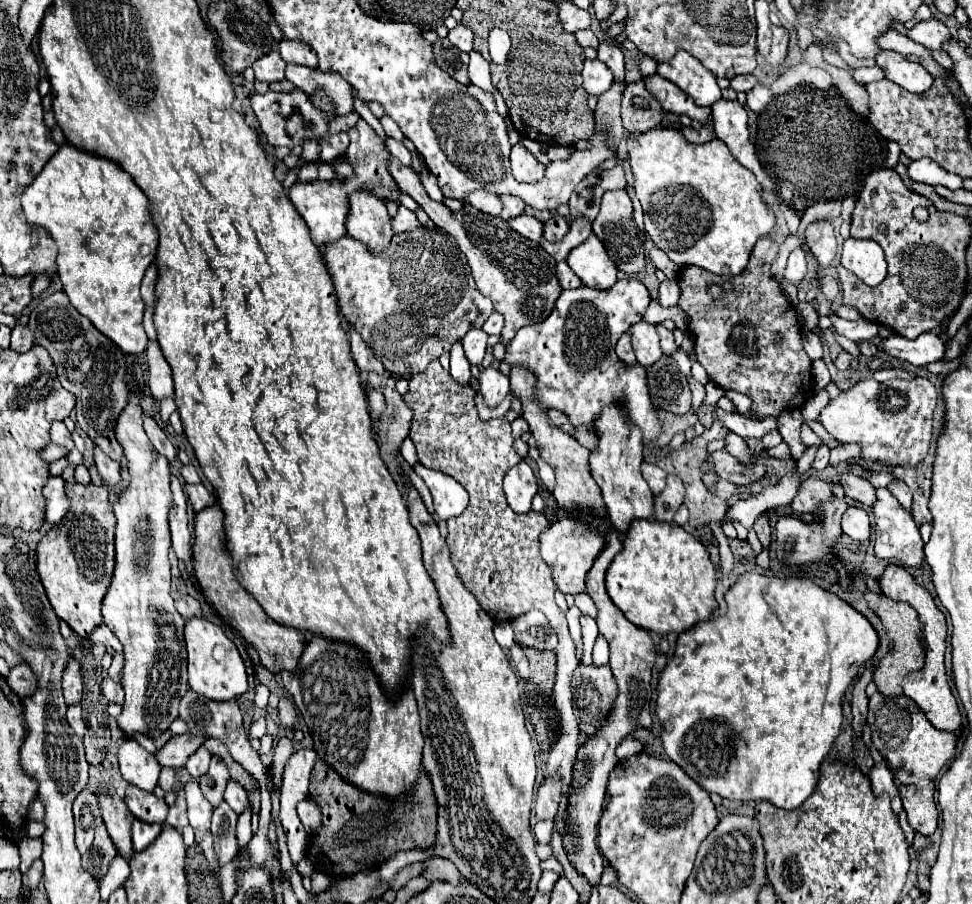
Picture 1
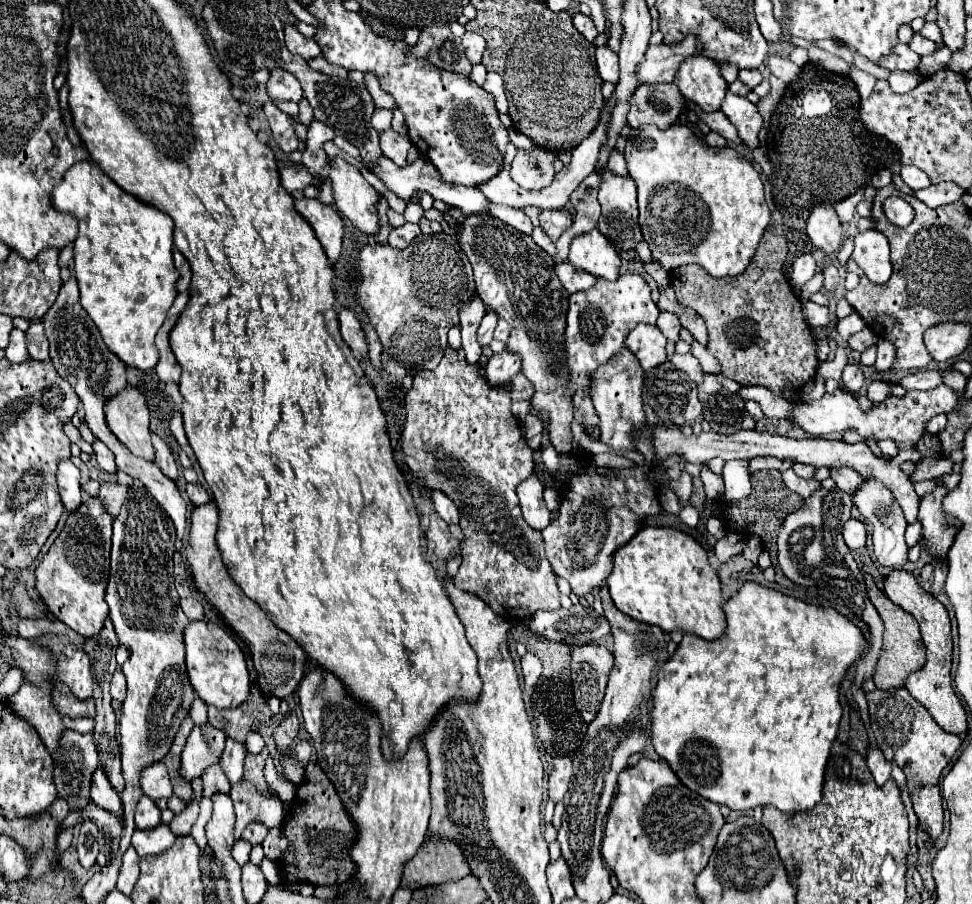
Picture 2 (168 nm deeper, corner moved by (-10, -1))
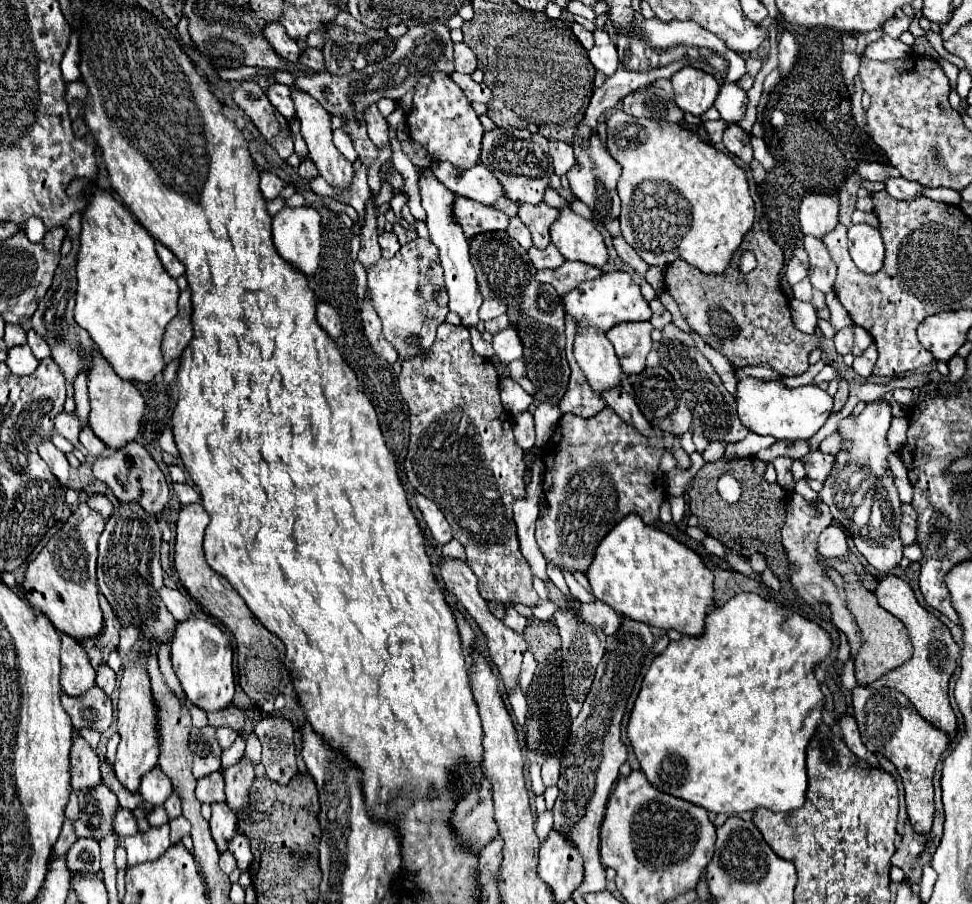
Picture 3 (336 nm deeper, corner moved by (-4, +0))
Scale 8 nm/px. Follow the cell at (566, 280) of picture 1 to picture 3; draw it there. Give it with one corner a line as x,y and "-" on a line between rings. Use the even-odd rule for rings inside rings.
565,261
561,267
557,269
541,269
537,271
537,279
543,283
549,283
555,287
555,291
563,297
569,291
573,291
579,283
589,281
599,277
603,271
595,269
587,263
579,263
579,261

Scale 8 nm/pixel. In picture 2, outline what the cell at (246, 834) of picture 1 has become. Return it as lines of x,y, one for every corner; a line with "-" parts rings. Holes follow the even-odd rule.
237,840
231,848
231,854
233,854
233,860
239,864
239,866
245,866
249,862
249,852
251,852
251,846
247,846
247,842
241,842

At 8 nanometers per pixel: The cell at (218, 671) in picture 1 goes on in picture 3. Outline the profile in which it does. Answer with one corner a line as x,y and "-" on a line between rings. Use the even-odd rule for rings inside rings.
185,619
177,625
171,639
171,661
173,671
181,681
187,701
201,707
203,711
225,709
233,703
235,695
235,673
233,673
233,647
229,637
211,621

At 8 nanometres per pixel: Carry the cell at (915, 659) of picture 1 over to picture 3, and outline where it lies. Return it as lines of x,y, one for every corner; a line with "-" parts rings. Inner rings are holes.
823,559
821,565
831,565
843,575
845,591
847,591
847,607
855,615
857,625
863,633
863,645
855,657
855,675
857,675
859,685
869,685
869,683
877,681
879,677
883,677
885,673
889,673
891,669
909,661
909,657
913,653
913,645
909,641
909,633
907,633
905,625
877,603
875,593
865,589
865,585
861,583
861,579
855,571
855,565
849,561
841,561
841,559

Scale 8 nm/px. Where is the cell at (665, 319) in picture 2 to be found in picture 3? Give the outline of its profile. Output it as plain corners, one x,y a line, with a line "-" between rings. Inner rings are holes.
653,299
653,301
649,303
649,307
651,307
651,311
653,311
651,325
653,325
655,329
663,329
665,325
669,325
669,323
671,323
671,313
661,305
661,301
659,301
659,299

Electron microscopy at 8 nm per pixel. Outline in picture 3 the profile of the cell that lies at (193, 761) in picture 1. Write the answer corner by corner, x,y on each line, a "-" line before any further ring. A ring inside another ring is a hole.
221,771
211,773
209,777
201,777
201,779
197,781
197,799
199,799
201,803
225,801
223,775
221,775

